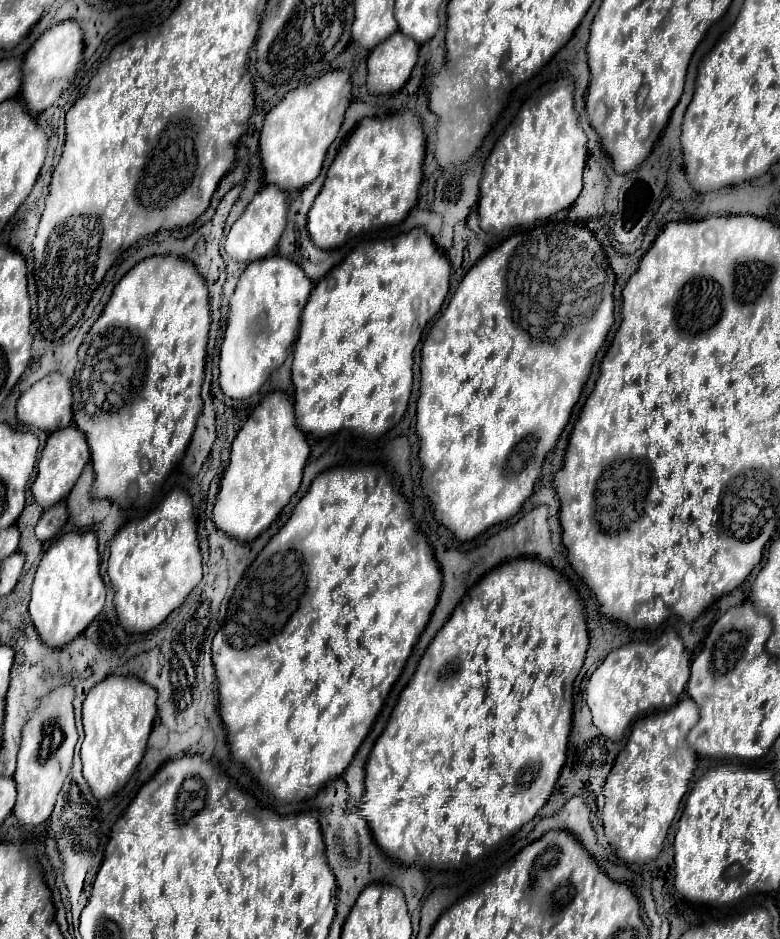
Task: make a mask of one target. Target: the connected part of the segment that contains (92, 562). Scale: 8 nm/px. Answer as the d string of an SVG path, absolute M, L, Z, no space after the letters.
M67 532L51 544L35 572L29 614L39 638L51 648L63 648L75 640L103 610L105 584L99 574L95 532Z

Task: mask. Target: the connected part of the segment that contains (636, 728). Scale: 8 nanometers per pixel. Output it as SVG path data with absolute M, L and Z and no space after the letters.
M691 698L679 700L673 708L645 716L633 724L631 736L627 740L627 746L619 752L611 774L607 776L607 782L603 786L605 794L605 808L603 808L603 826L605 826L605 838L615 848L617 856L625 862L637 862L645 864L659 856L663 850L663 842L669 834L669 828L673 824L673 818L679 810L679 804L689 790L689 780L693 778L695 770L695 752L687 748L687 732L695 726L695 720L699 718L699 708L695 708L695 702Z

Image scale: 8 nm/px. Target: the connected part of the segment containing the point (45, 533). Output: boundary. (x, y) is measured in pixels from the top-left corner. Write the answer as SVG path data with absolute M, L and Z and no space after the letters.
M59 502L55 504L55 508L47 508L43 512L41 520L35 526L35 534L41 542L47 542L63 528L65 522L67 522L67 506L65 502Z

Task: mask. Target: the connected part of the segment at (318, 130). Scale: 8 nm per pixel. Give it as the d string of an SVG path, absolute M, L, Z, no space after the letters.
M345 70L327 72L321 78L287 92L283 100L265 116L259 136L259 154L265 182L285 192L309 186L321 174L327 148L341 128L349 102L351 82Z

